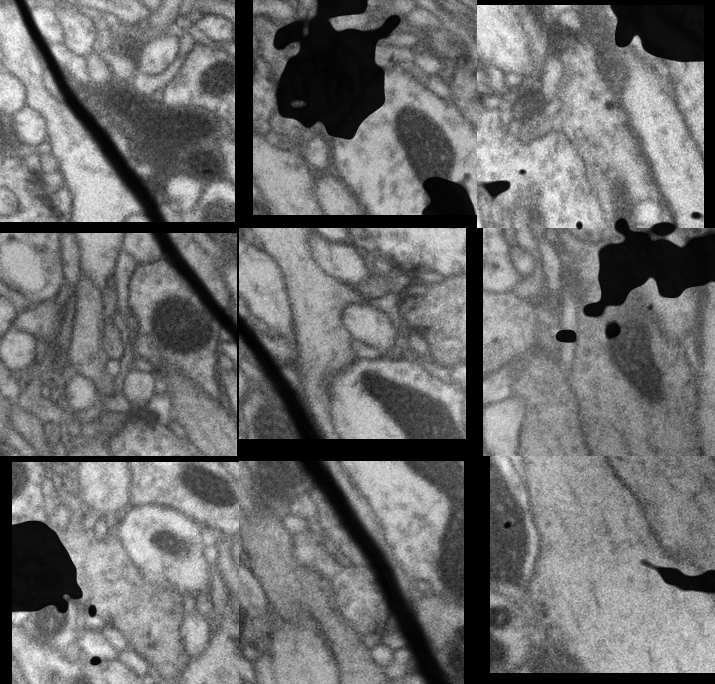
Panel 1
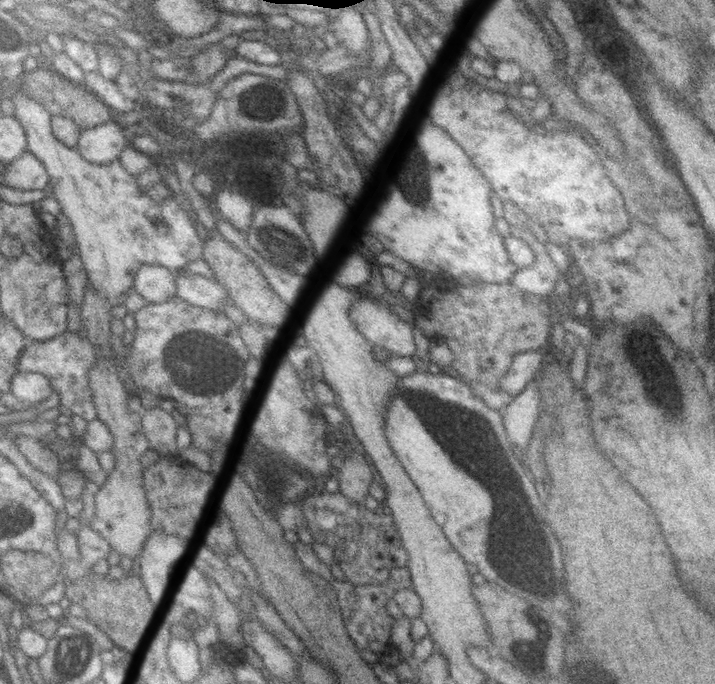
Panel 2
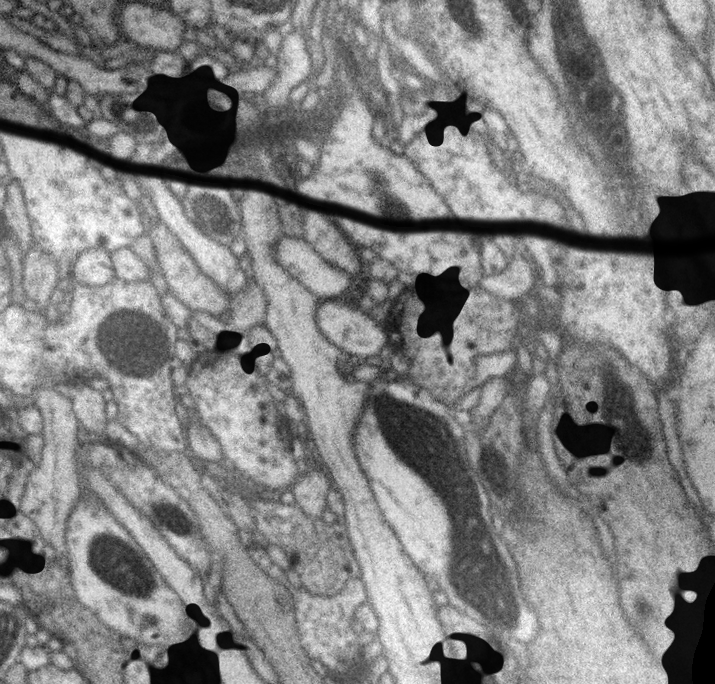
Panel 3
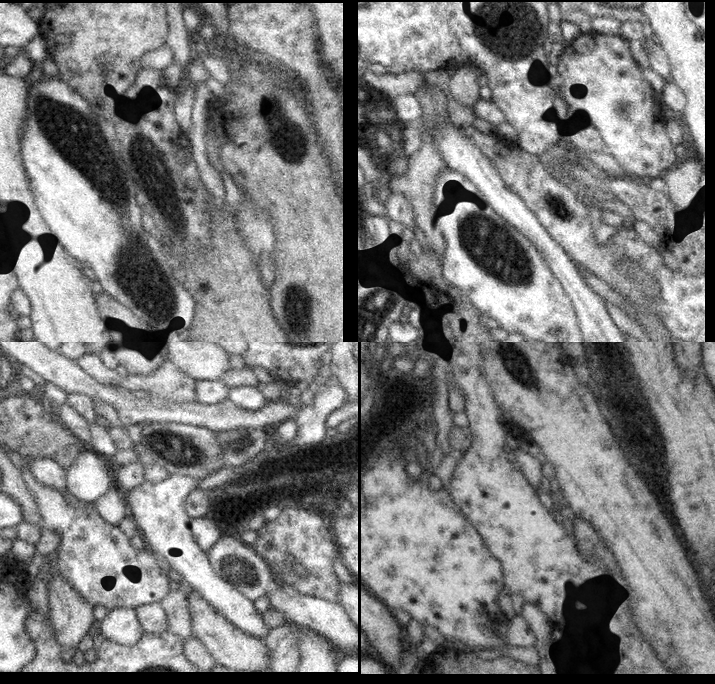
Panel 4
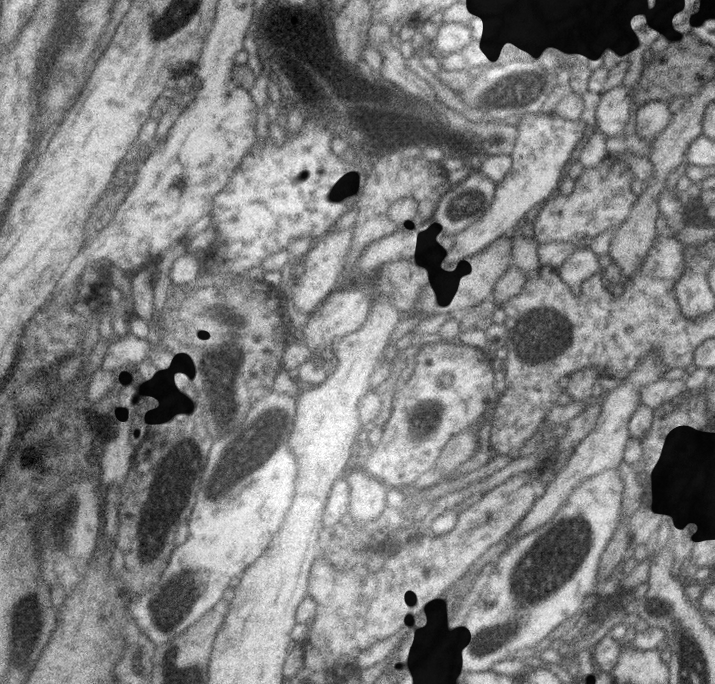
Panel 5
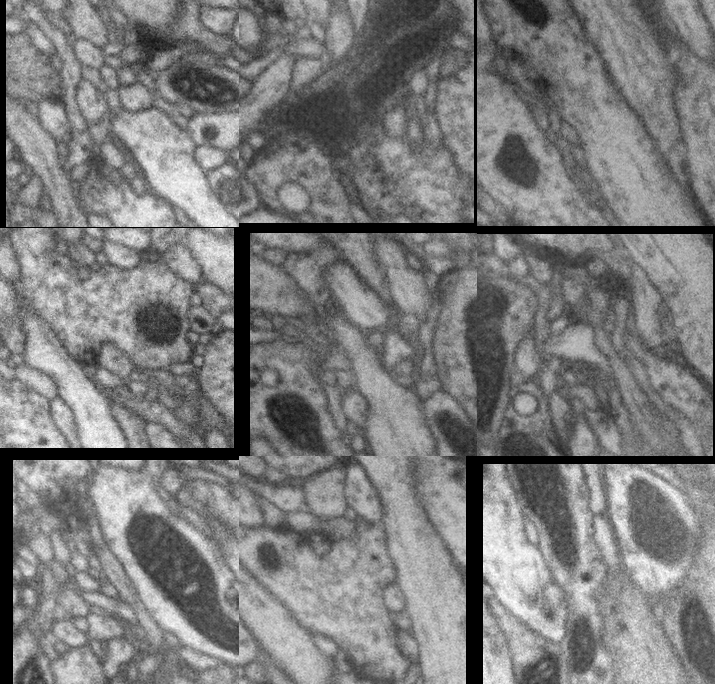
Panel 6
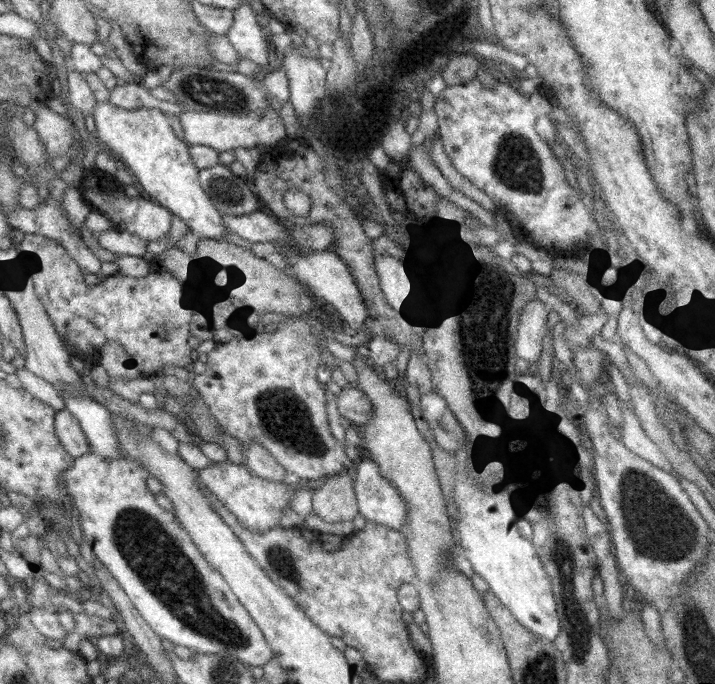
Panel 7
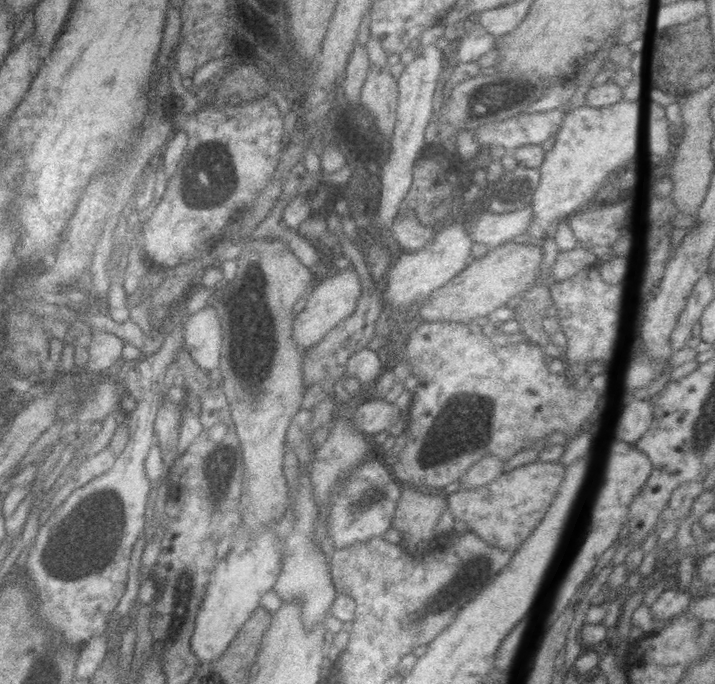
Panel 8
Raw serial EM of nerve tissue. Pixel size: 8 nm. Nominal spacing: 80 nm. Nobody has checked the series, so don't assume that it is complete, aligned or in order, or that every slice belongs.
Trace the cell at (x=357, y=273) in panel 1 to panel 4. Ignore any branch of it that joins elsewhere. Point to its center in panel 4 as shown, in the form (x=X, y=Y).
(x=326, y=618)

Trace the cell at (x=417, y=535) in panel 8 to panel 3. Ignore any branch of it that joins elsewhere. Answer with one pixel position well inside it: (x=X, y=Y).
(x=309, y=490)

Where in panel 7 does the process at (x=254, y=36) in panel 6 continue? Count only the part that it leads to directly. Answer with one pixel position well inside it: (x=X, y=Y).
(x=245, y=35)

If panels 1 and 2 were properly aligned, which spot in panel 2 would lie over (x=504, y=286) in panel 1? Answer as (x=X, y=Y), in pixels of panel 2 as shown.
(x=508, y=279)

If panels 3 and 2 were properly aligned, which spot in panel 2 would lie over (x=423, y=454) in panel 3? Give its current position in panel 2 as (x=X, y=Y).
(x=467, y=450)

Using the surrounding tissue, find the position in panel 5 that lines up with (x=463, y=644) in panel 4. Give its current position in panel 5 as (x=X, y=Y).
(x=242, y=279)

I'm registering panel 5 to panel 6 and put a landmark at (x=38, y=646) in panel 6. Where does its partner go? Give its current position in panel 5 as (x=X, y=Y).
(x=685, y=645)

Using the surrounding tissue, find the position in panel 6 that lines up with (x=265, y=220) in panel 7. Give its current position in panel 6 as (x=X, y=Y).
(x=262, y=215)

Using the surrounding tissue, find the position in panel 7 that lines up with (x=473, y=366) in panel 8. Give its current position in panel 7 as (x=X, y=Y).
(x=271, y=362)

